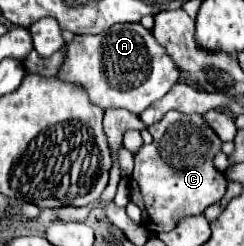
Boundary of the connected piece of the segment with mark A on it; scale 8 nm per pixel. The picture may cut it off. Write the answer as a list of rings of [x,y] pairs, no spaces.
[[[115,24],[111,30],[97,36],[77,36],[65,44],[67,58],[59,72],[59,78],[83,86],[89,92],[91,102],[105,108],[125,108],[133,114],[141,114],[155,100],[163,98],[181,72],[173,66],[171,58],[163,54],[163,48],[155,44],[155,38],[141,24]]]

